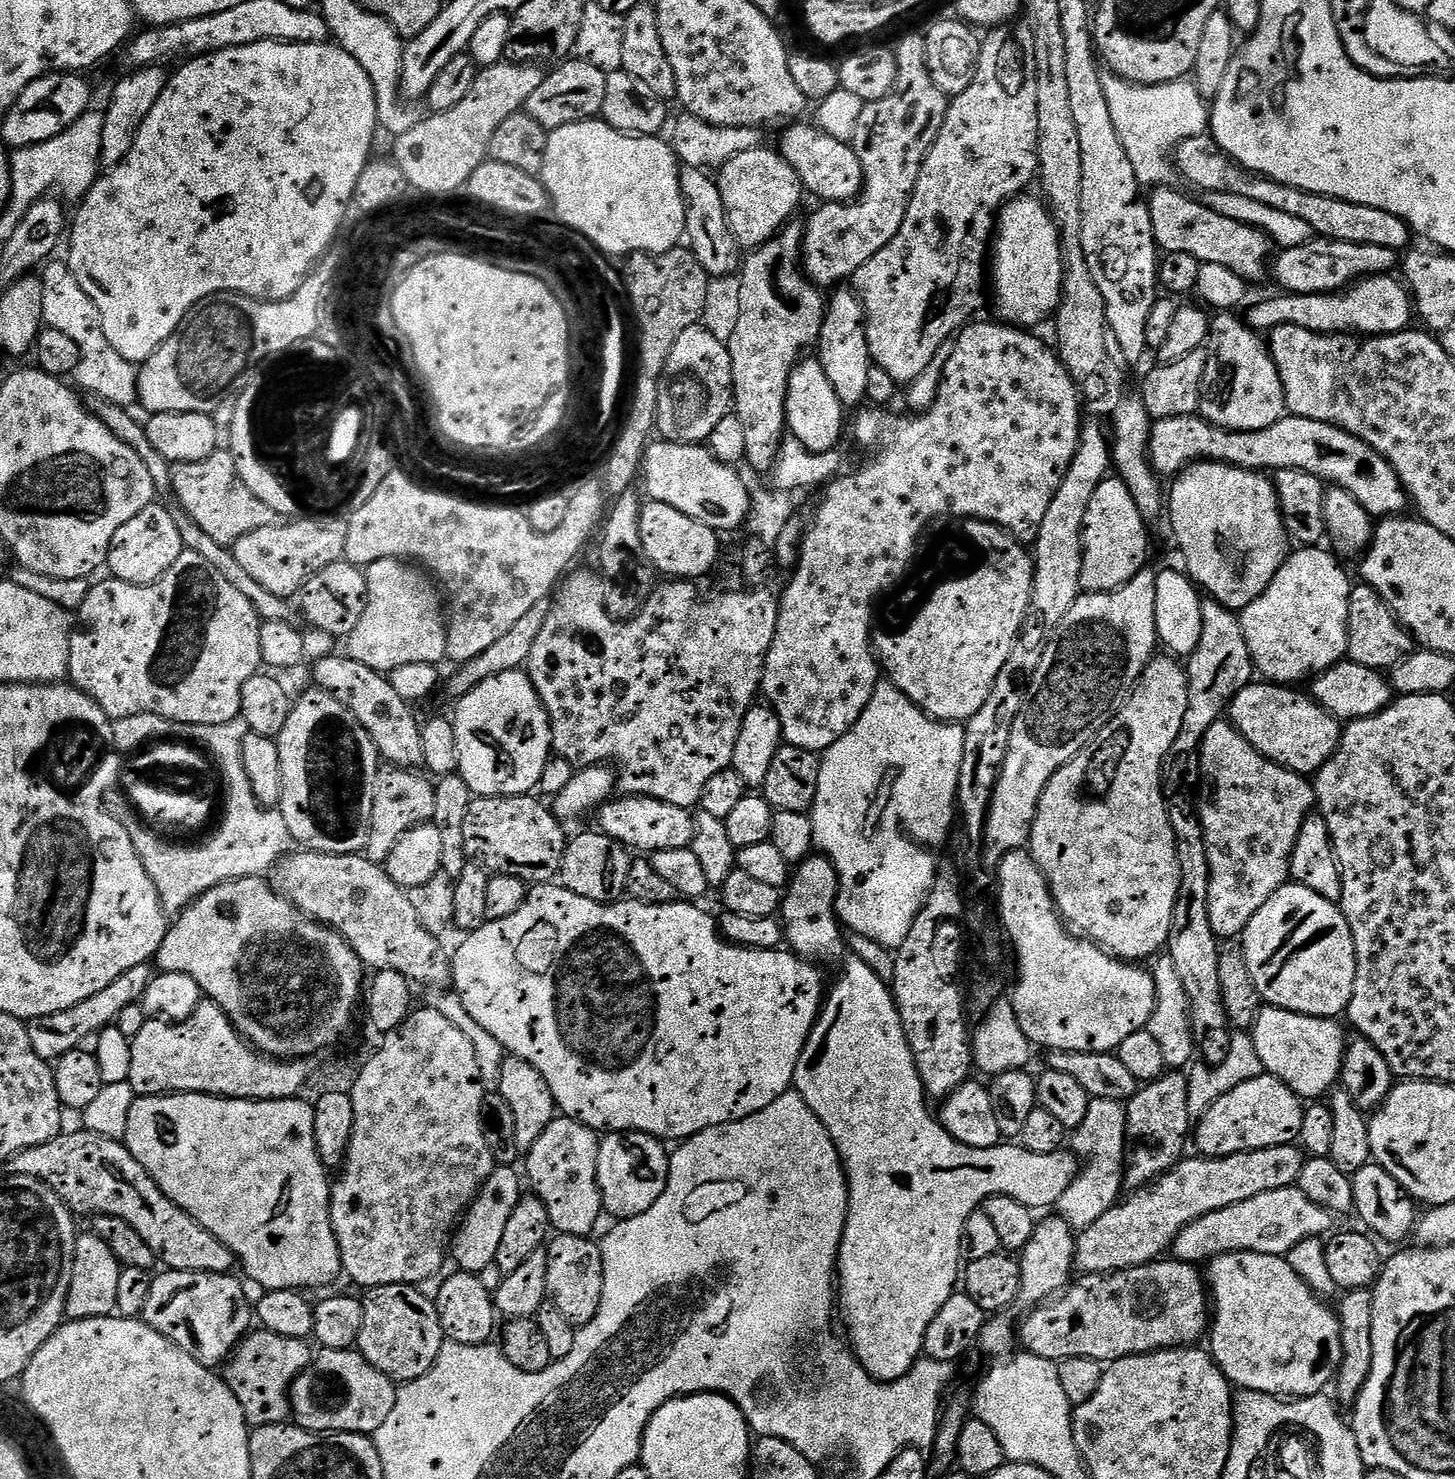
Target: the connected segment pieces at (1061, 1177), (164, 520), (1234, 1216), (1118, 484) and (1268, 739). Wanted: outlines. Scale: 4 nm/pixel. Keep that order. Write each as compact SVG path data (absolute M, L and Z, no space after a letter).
M857 958L850 959L848 965L840 972L836 985L831 985L827 993L823 1008L816 1025L812 1028L806 1046L800 1051L794 1090L818 1114L818 1118L826 1126L830 1138L840 1155L840 1162L844 1166L844 1177L848 1179L848 1221L842 1234L840 1243L840 1258L838 1261L838 1308L844 1311L844 1324L848 1327L850 1347L856 1354L857 1360L864 1365L864 1369L876 1380L897 1380L902 1378L921 1359L926 1338L926 1326L934 1322L934 1314L946 1306L946 1298L950 1298L957 1291L958 1281L962 1276L962 1234L966 1226L966 1218L974 1214L990 1196L1009 1196L1022 1202L1027 1208L1041 1210L1051 1209L1066 1194L1066 1186L1070 1186L1078 1175L1078 1160L1071 1151L1061 1150L1054 1154L1034 1154L1016 1142L1001 1142L992 1148L975 1148L958 1142L940 1123L939 1119L928 1109L929 1101L926 1099L924 1083L918 1072L910 1042L906 1038L906 1030L902 1026L900 1011L896 1008L896 1000L892 997L891 987L885 983L866 964Z
M154 502L146 506L142 514L134 514L134 518L130 518L130 522L126 522L126 526L122 526L114 534L108 547L106 568L107 571L112 571L109 573L115 579L122 582L152 584L162 578L162 574L166 574L166 570L170 570L174 562L178 562L185 550L182 534L178 534L178 526L174 526L171 511L167 507L164 509L160 502Z
M1296 1186L1270 1190L1246 1202L1226 1206L1226 1210L1218 1210L1190 1222L1190 1226L1186 1226L1178 1234L1174 1256L1175 1259L1195 1265L1199 1265L1200 1260L1208 1262L1227 1252L1257 1252L1267 1256L1287 1257L1291 1248L1298 1246L1298 1242L1331 1233L1332 1219L1332 1212L1316 1205Z
M1105 478L1090 498L1084 523L1084 557L1082 558L1081 589L1089 592L1117 592L1140 573L1148 560L1148 532L1144 516L1134 506L1130 490L1119 478Z
M1271 682L1247 684L1242 690L1238 690L1238 694L1228 706L1226 716L1242 734L1242 738L1246 738L1246 742L1250 742L1254 750L1258 750L1258 754L1262 754L1278 766L1289 768L1291 772L1296 772L1299 776L1311 777L1319 772L1320 767L1339 750L1342 724L1335 716L1331 716L1317 700L1313 700L1307 691L1295 692L1296 690L1292 686Z

